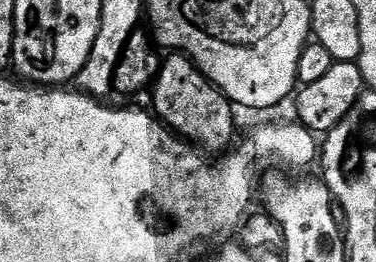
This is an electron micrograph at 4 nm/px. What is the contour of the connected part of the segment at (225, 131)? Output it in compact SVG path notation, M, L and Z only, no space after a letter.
M171 53L162 60L159 76L153 84L154 91L154 114L180 139L186 139L188 143L207 153L210 151L223 153L232 146L230 143L231 138L235 135L236 108L230 99L226 99L200 73L197 65L187 56Z

